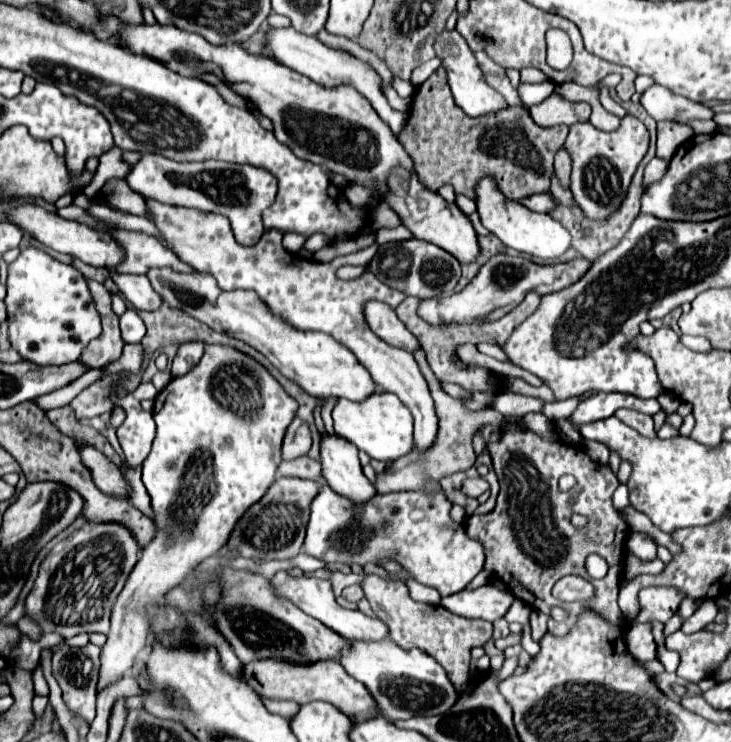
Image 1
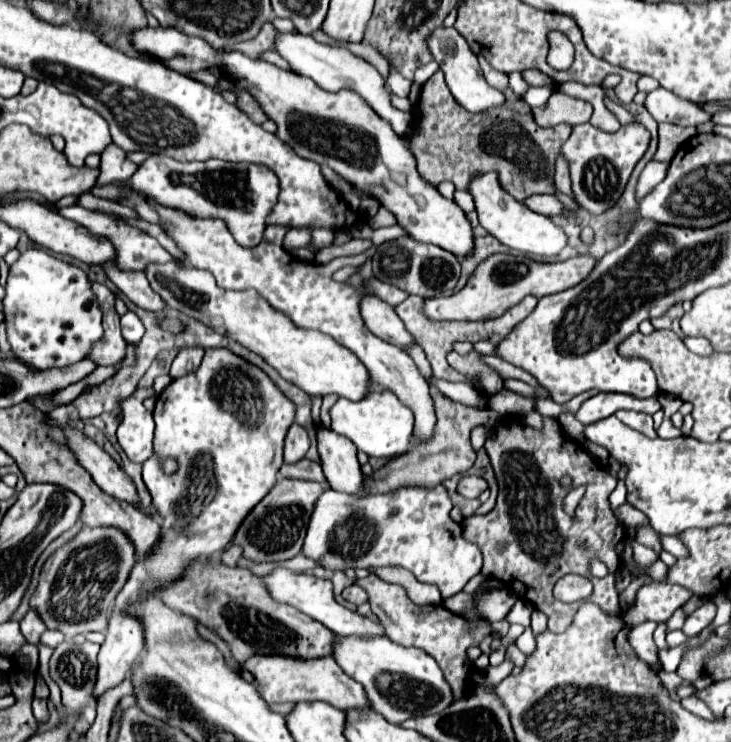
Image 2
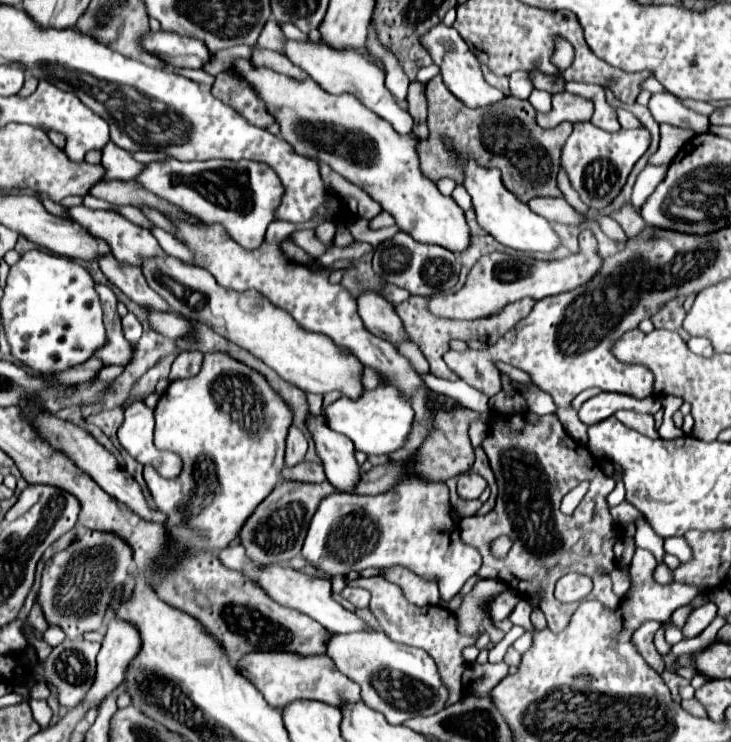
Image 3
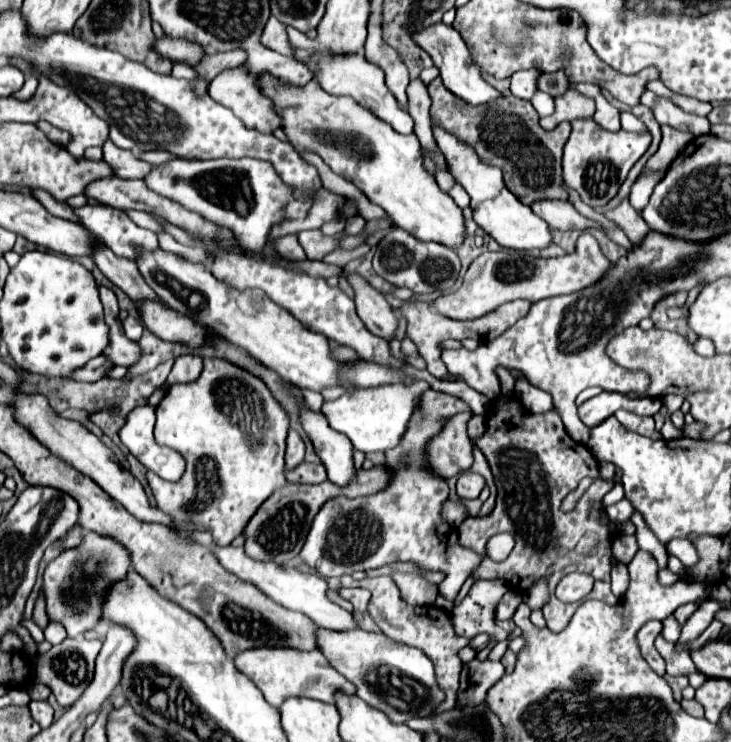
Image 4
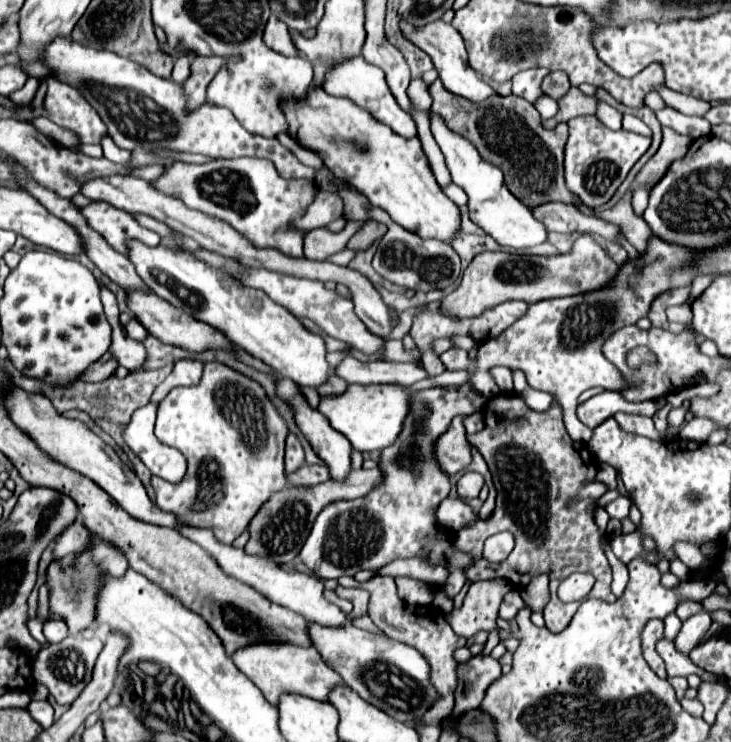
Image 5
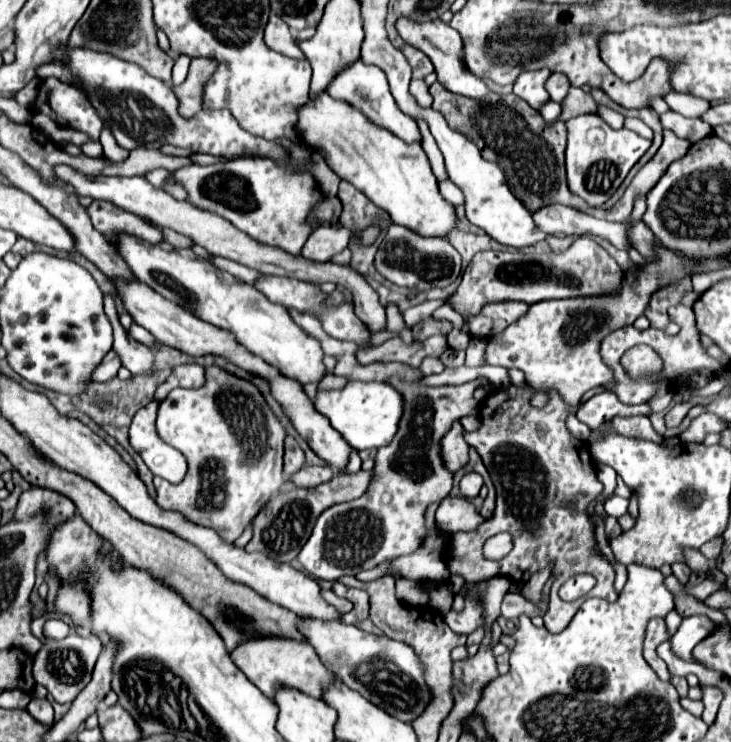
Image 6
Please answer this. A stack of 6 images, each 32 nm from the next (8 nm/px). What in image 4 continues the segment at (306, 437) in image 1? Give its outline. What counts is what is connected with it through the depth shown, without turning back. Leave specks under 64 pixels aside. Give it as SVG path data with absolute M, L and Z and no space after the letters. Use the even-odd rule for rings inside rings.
M290 430L286 440L286 470L294 470L302 462L304 462L304 442L298 436L298 432Z

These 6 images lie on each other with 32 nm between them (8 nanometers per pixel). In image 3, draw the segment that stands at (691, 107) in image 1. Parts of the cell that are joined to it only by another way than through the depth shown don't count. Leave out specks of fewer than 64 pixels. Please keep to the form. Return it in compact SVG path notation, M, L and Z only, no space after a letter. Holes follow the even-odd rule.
M662 92L662 94L654 94L650 104L648 104L652 116L656 118L658 124L670 124L670 126L678 126L678 128L690 128L696 134L704 134L708 132L708 116L702 116L694 110L684 108L674 94Z

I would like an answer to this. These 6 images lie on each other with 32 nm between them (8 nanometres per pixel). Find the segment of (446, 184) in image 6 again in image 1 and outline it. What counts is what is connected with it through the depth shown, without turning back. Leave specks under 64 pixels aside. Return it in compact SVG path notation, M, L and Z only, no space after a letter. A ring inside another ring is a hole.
M456 194L456 204L466 216L470 216L476 210L476 202L470 196L464 196L464 194Z

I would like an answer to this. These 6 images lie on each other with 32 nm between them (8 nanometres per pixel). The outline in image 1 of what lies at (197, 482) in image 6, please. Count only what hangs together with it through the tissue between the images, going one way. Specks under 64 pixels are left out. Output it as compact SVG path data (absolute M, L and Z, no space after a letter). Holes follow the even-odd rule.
M206 346L198 366L180 378L172 378L172 382L156 396L156 438L150 456L142 464L142 480L152 498L158 530L154 540L142 550L140 560L130 572L130 578L112 608L110 630L106 634L108 640L100 652L98 690L104 690L128 674L134 660L144 652L148 636L146 606L150 602L162 604L164 594L170 588L182 584L202 560L218 554L218 550L226 546L244 512L272 486L282 462L282 438L294 420L296 410L296 400L290 398L274 378L270 378L264 366L230 346Z

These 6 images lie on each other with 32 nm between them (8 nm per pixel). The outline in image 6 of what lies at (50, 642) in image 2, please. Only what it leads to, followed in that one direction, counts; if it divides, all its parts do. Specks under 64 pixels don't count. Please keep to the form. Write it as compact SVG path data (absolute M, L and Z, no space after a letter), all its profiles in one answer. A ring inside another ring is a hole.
M50 618L43 627L43 633L45 636L52 636L52 638L64 638L66 634L70 634L70 628L66 622L62 622L58 618Z

